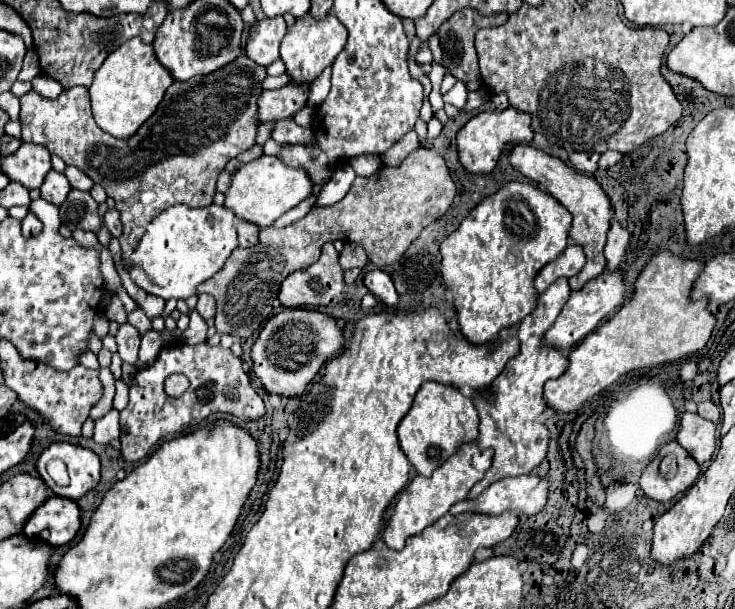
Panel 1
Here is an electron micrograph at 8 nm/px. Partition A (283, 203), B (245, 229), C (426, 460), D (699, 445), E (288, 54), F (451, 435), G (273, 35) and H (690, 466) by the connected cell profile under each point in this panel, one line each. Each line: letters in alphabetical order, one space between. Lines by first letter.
A
B
C F
D
E
G
H

